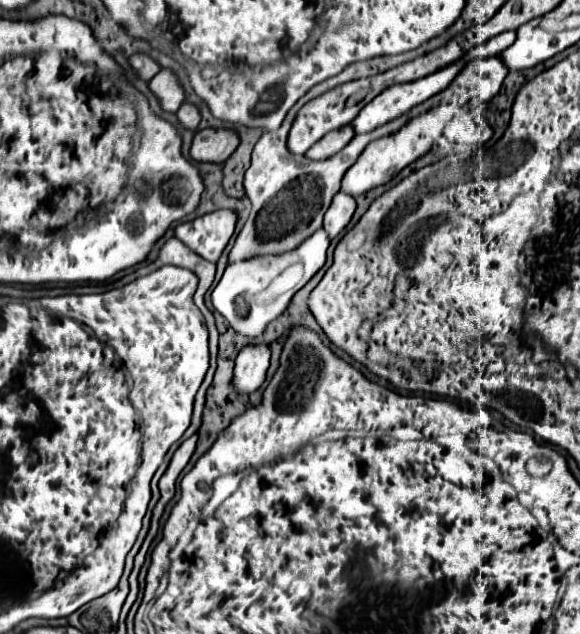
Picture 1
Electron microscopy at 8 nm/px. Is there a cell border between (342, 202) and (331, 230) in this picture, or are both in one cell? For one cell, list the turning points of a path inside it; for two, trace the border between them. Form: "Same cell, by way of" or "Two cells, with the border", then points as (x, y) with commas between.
Same cell, by way of (338, 216)

